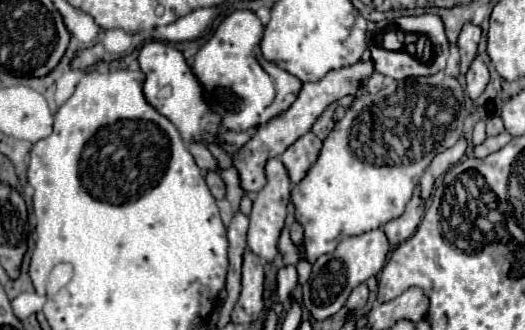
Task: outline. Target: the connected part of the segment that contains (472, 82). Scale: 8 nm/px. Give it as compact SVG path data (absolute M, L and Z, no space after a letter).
M476 58L472 62L472 66L470 66L470 70L466 72L466 90L468 90L468 96L472 100L476 100L484 92L486 84L488 84L488 68L486 68L486 64L482 60Z

